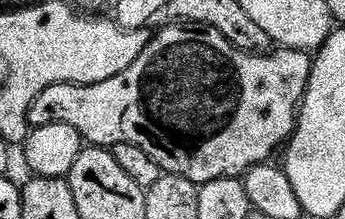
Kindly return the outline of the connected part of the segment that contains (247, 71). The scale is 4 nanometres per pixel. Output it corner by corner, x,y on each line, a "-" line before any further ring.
168,23
165,26
157,37
155,34
149,40
142,55
138,55
138,59
134,59
134,63
130,63
130,67
126,67
126,71
122,71
122,75
114,75
114,79
106,79
102,83
93,85
58,83
54,87
46,87
46,91
42,91
42,95
38,95
38,99
34,99
34,103
30,103
29,126
37,129
38,127
50,127
50,123
66,123
70,127
74,127
74,131
78,131
85,142
92,147
111,147
118,143
134,143
134,147
142,147
142,151
146,151
146,155
150,155
150,159
154,159
154,163
158,163
158,167
165,174
190,179
190,183
194,183
198,187
210,183
214,179
243,178
253,165
271,162
273,160
272,152
276,148
279,150
296,130
296,118
300,112
300,102
303,101
304,93
308,90
313,58
302,52
301,49
283,47
277,48
267,55
243,53
233,47
229,41
222,39
222,35
218,35
218,31
213,29
193,27
183,23

